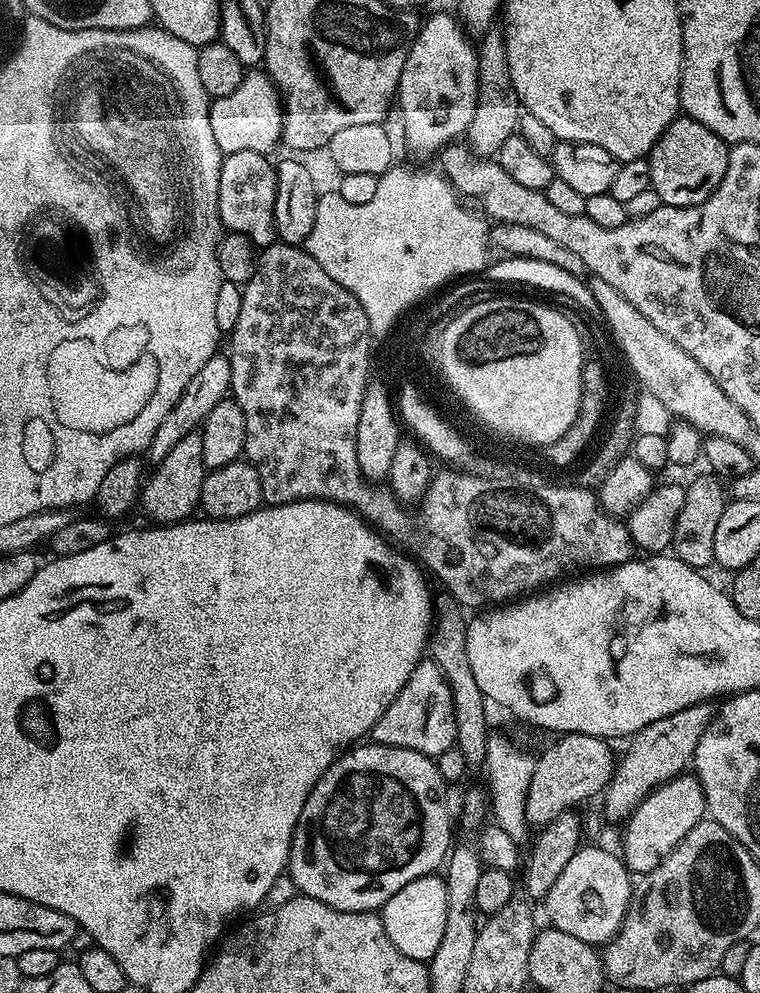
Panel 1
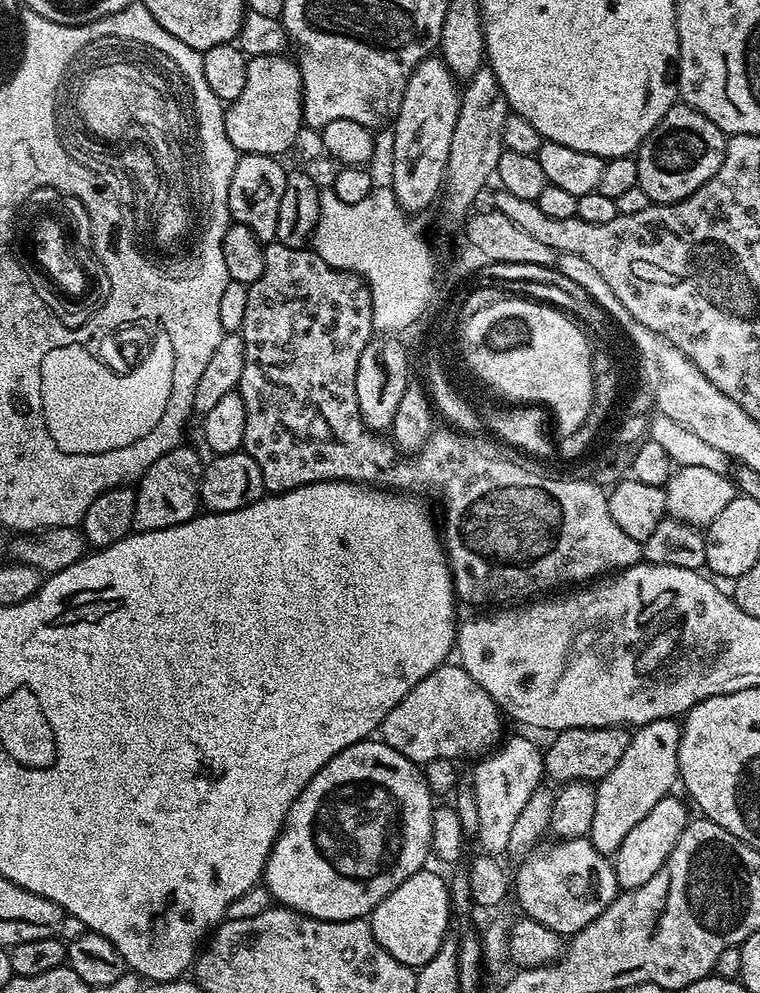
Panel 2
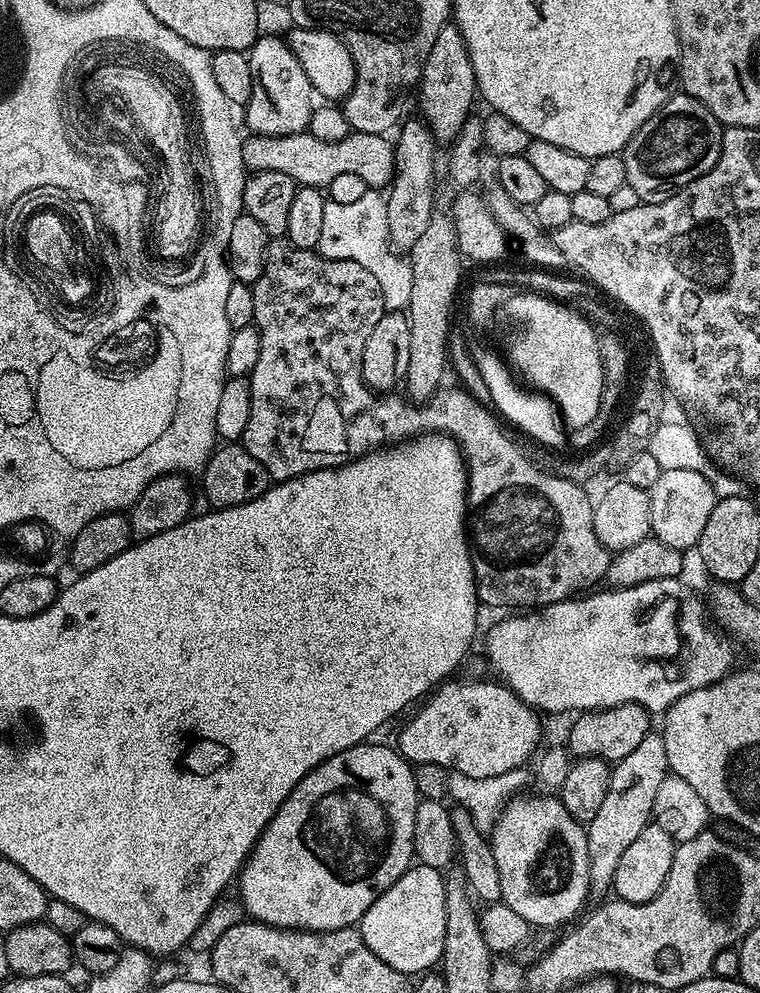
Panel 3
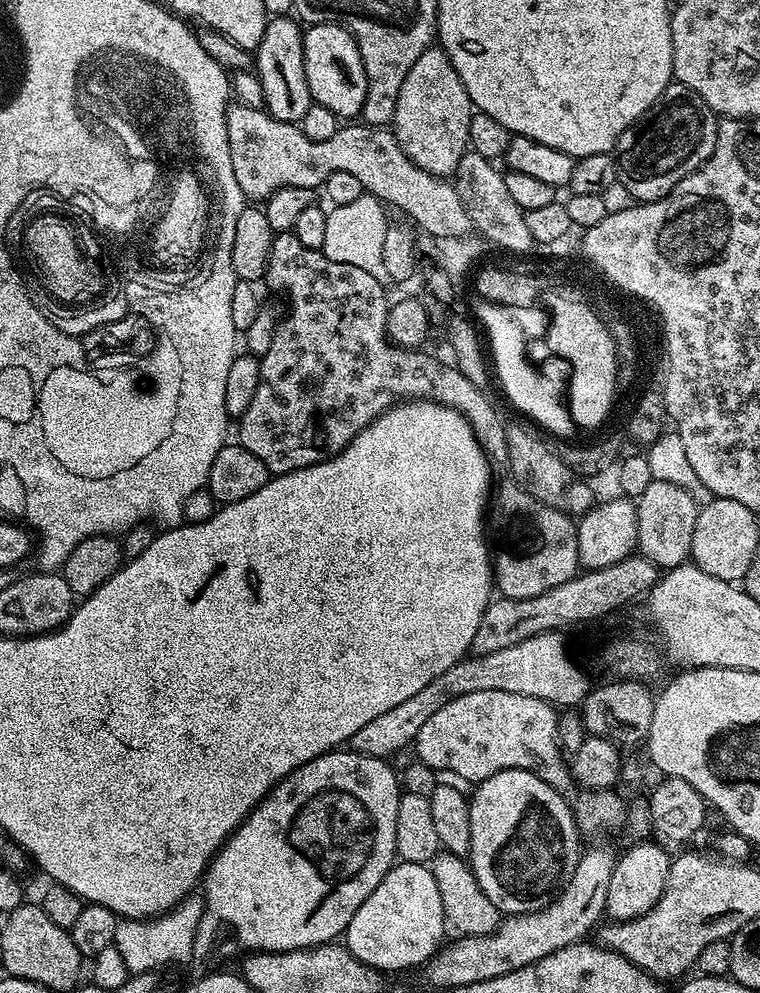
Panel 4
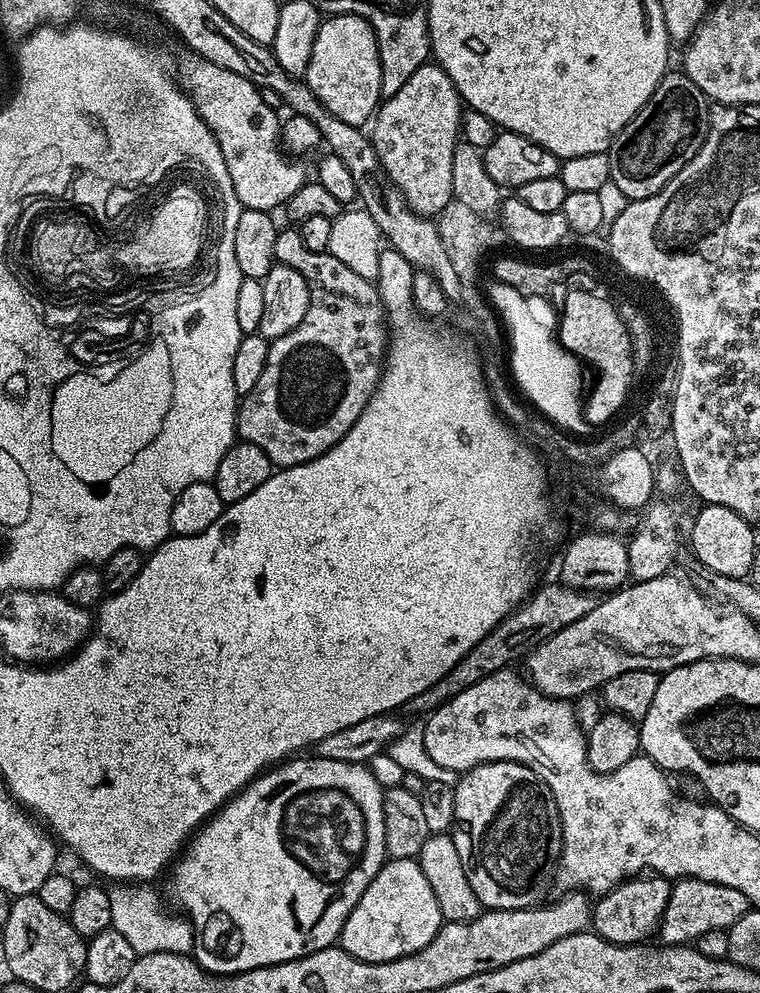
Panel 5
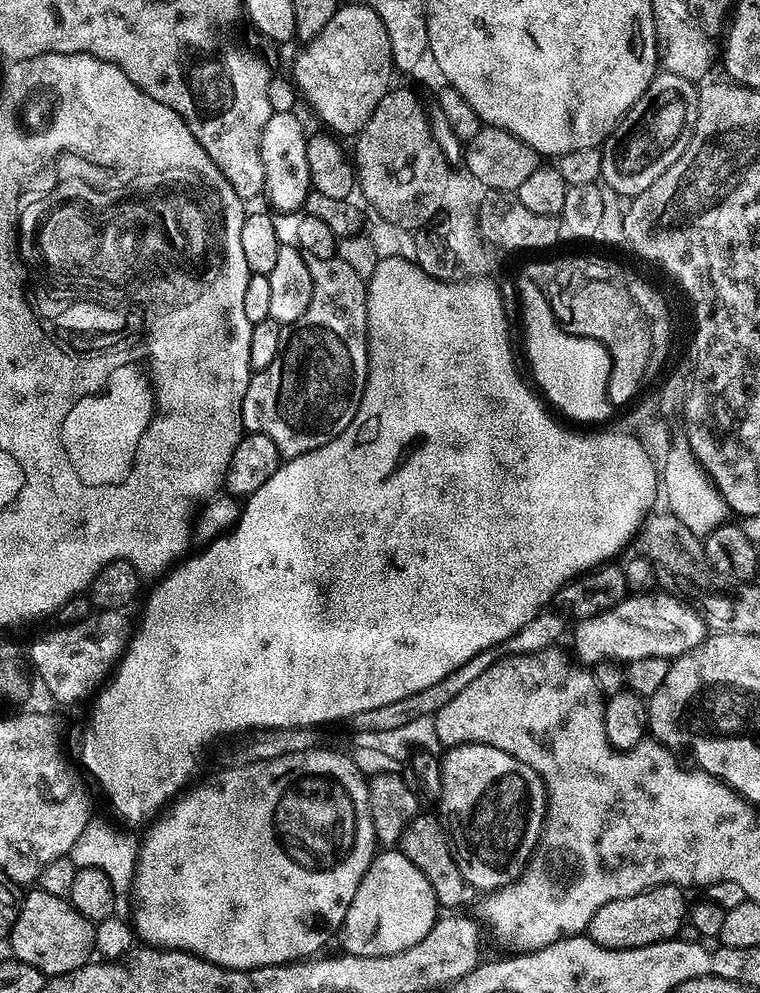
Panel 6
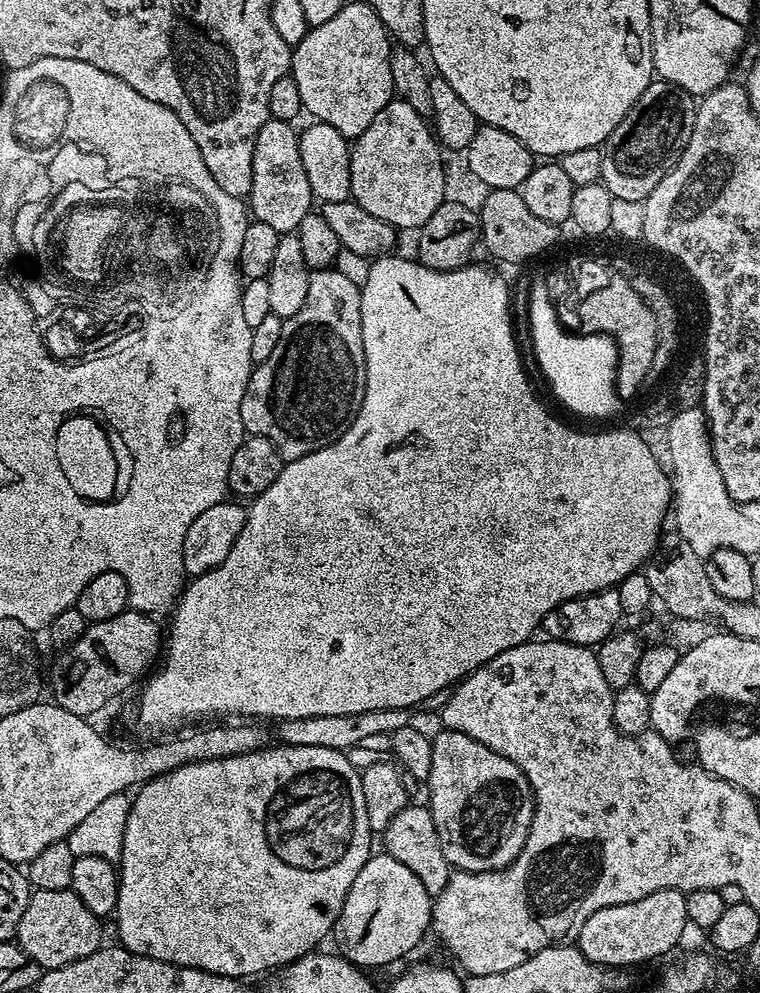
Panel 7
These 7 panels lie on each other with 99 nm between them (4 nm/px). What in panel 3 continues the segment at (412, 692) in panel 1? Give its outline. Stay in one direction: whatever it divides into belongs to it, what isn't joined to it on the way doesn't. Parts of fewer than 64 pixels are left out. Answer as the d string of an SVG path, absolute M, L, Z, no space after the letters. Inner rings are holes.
M468 680L465 684L452 683L441 683L405 722L398 743L400 755L413 766L433 764L448 769L449 773L457 772L472 778L489 778L524 768L527 760L531 761L541 747L541 717L536 709L519 700L500 682Z

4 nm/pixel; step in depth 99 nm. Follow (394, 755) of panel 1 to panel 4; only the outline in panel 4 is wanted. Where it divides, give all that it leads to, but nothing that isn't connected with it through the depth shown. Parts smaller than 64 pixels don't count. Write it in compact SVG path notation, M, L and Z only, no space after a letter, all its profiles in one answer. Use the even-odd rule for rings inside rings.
M351 750L328 752L325 756L306 762L296 768L284 780L279 780L268 792L268 797L242 821L236 831L220 847L216 857L208 865L202 881L204 914L196 935L194 957L199 960L228 960L231 956L254 952L287 952L299 948L317 948L319 944L332 944L348 931L350 918L378 890L378 882L386 878L393 864L397 863L396 831L398 830L398 804L402 795L402 785L397 769L392 769L387 759L378 756L362 756Z

